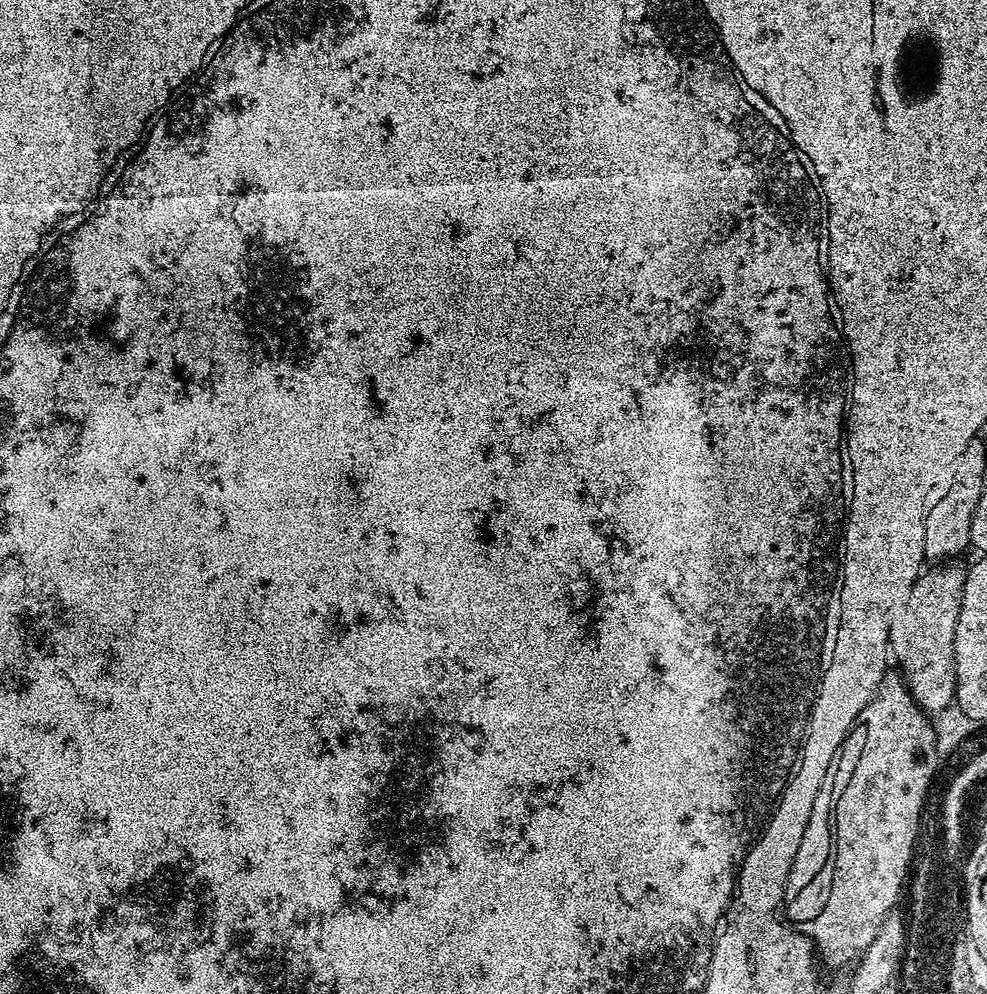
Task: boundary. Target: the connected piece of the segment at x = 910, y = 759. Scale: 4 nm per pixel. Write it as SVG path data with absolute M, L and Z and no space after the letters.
M891 674L879 677L868 707L860 709L860 713L866 717L866 747L864 760L858 762L856 776L850 777L848 792L844 792L844 800L840 800L840 860L836 860L836 888L832 888L832 900L828 900L824 916L816 920L816 928L812 928L810 937L823 967L825 964L828 968L844 968L862 957L870 942L874 942L874 934L878 934L882 926L882 914L888 908L890 897L902 896L905 891L904 875L912 864L912 850L917 843L902 828L902 798L904 780L923 780L925 748L930 742L928 729L922 726L920 720L923 712L924 709L917 706L903 679Z

